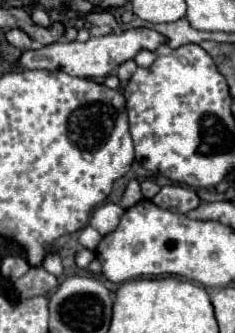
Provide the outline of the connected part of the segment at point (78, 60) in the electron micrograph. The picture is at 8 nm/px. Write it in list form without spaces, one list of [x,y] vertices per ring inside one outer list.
[[[127,29],[123,33],[109,33],[105,37],[91,37],[85,43],[79,41],[57,41],[53,45],[47,45],[39,51],[25,51],[19,59],[19,63],[25,69],[47,69],[47,71],[65,71],[73,77],[89,77],[89,79],[99,79],[99,77],[107,77],[115,71],[115,67],[119,67],[121,63],[133,59],[139,51],[147,49],[147,51],[155,51],[159,45],[167,43],[167,39],[153,31],[153,29]]]

